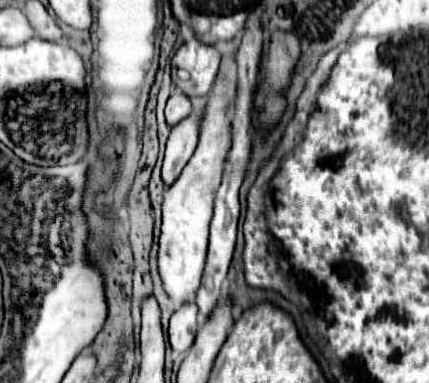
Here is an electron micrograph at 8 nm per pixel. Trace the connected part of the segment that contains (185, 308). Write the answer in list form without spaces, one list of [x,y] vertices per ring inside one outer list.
[[[183,302],[169,320],[169,342],[173,350],[187,352],[197,334],[197,304]]]

